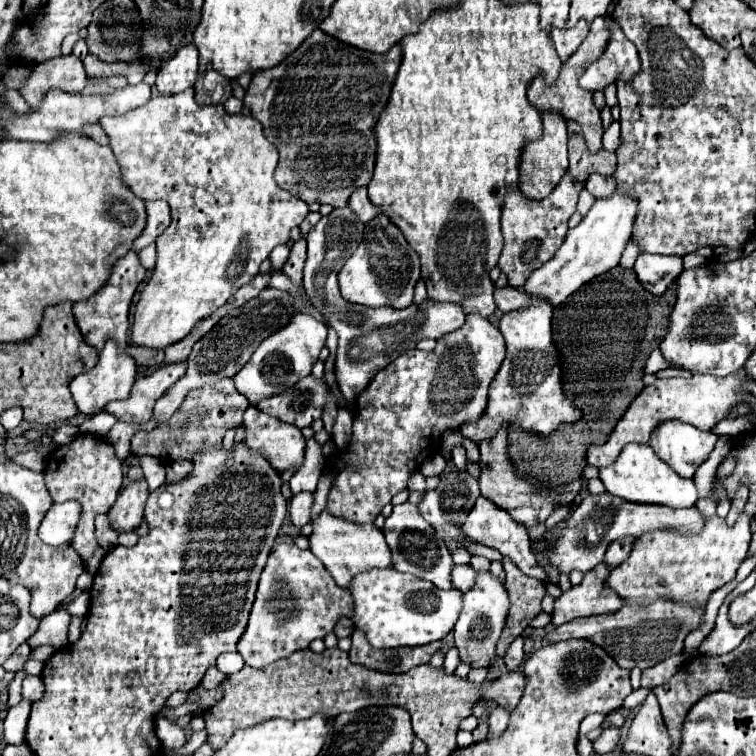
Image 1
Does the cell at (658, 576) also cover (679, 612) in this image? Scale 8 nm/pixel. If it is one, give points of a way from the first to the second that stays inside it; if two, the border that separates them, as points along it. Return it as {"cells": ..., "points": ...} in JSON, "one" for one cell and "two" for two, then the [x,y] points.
{"cells":"two","points":[[625,604],[646,604],[651,603],[652,601],[655,601],[659,598],[675,599],[676,601],[686,602],[687,604],[705,604]]}

